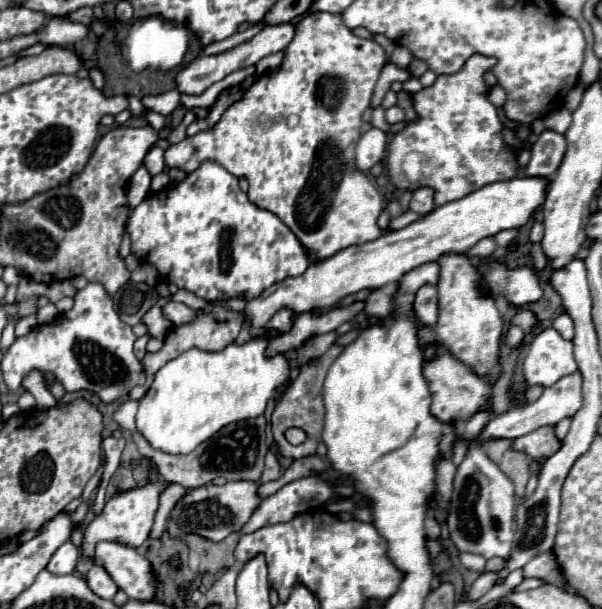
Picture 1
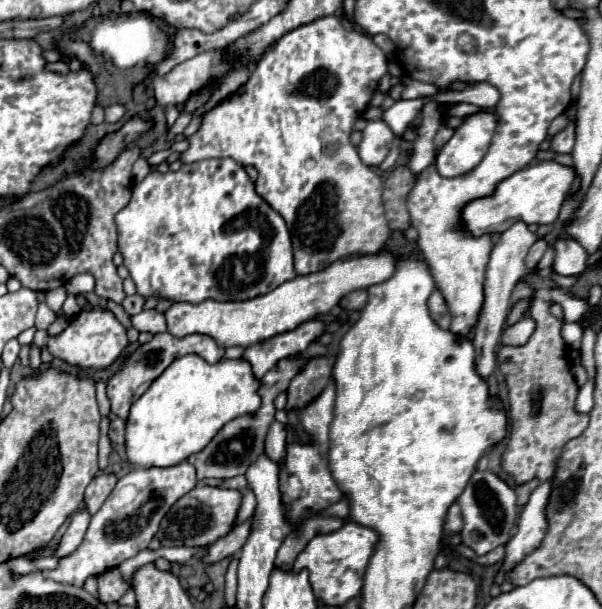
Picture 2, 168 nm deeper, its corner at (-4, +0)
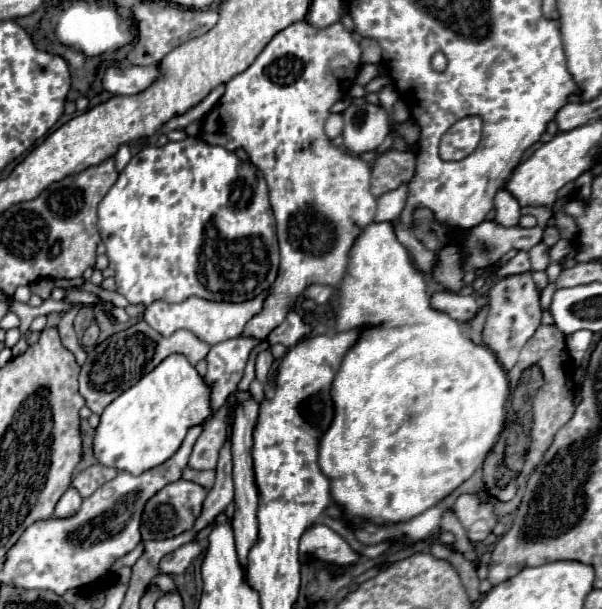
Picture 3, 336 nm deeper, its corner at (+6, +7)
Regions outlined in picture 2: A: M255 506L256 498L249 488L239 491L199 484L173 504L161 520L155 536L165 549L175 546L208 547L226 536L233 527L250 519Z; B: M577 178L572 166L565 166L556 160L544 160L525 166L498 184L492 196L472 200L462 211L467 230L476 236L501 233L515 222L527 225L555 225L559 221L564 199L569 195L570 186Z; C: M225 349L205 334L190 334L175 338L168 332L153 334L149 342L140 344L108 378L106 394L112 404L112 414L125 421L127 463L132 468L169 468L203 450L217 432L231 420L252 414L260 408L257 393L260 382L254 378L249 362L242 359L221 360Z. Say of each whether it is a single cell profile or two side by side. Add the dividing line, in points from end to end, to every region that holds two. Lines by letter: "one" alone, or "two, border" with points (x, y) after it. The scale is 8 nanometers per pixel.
A: two, border (238, 491), (241, 493), (241, 500), (233, 526)
B: one
C: two, border (221, 360), (209, 363), (196, 353), (178, 357), (131, 404), (127, 421)

